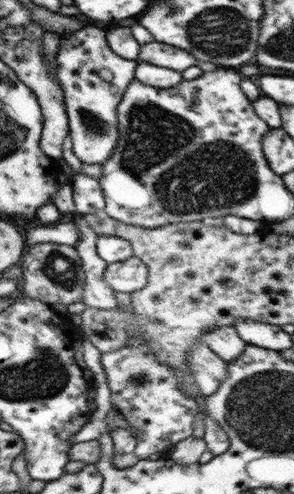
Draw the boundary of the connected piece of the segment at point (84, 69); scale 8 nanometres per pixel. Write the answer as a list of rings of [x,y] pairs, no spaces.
[[[94,26],[82,28],[63,39],[57,53],[56,82],[64,90],[63,103],[69,120],[69,137],[73,154],[86,164],[104,164],[114,153],[118,143],[118,104],[124,97],[124,91],[134,81],[137,60],[128,60],[118,56],[107,43],[106,32]]]

